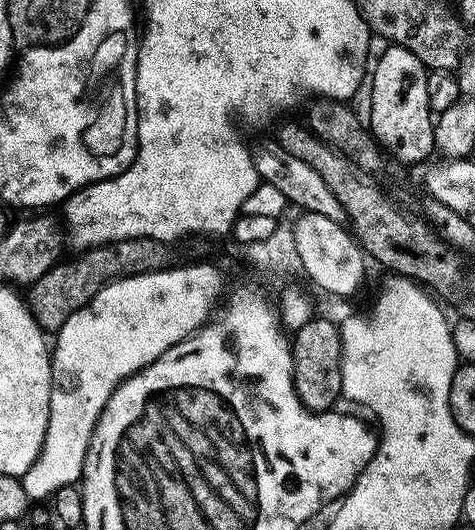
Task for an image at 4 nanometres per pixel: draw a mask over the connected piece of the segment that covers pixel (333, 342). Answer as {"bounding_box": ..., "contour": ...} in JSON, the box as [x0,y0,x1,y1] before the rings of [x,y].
{"bounding_box":[292,315,342,413],"contour":[[[314,315],[297,333],[292,334],[293,386],[301,400],[301,408],[310,413],[327,413],[342,396],[341,330],[338,322]]]}

